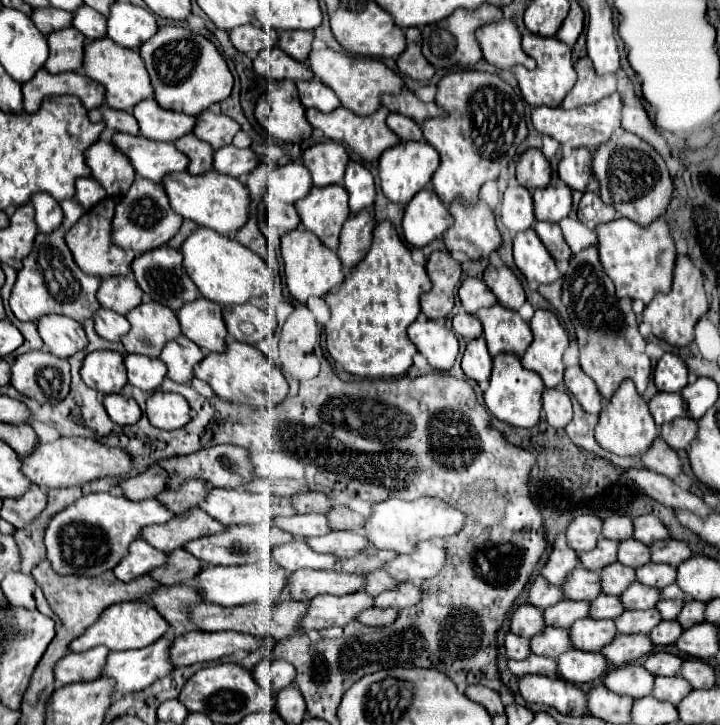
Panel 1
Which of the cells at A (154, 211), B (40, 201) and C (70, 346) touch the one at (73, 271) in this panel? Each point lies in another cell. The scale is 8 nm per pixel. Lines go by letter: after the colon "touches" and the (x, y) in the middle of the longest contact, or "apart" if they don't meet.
A: apart
B: touches (60, 224)
C: touches (61, 314)

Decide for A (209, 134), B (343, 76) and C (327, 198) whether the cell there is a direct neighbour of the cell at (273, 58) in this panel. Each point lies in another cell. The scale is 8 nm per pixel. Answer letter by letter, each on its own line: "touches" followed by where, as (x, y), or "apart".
A: apart
B: touches (311, 69)
C: apart

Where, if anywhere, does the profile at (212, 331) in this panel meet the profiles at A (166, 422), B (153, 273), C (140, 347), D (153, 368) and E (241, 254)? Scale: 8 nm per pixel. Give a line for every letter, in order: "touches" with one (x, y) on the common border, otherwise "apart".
A: apart
B: touches (187, 303)
C: touches (179, 322)
D: apart
E: touches (211, 300)

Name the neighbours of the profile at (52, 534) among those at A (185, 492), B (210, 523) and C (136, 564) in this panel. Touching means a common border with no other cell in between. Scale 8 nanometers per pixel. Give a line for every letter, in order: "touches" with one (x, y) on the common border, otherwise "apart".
A: touches (165, 507)
B: touches (157, 524)
C: touches (126, 554)

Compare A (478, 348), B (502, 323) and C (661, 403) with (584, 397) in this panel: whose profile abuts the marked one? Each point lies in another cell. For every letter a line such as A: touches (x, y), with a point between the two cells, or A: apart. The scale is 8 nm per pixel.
A: apart
B: apart
C: apart

